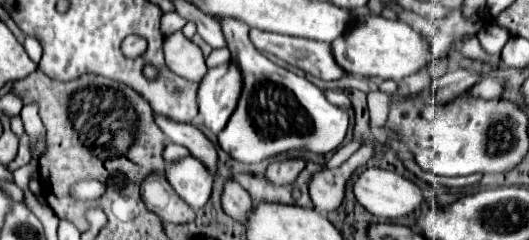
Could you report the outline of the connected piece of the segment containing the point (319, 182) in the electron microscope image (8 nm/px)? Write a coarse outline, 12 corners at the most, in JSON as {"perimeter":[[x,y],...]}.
{"perimeter":[[362,145],[338,169],[310,181],[310,199],[322,215],[344,201],[346,183],[376,155]]}

